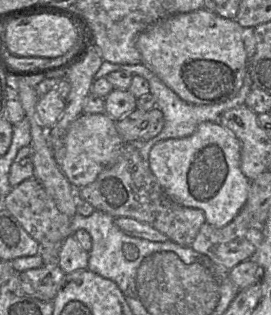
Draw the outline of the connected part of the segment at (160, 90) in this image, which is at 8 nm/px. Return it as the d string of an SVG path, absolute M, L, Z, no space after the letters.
M250 60L247 64L245 76L243 79L243 85L240 88L237 95L225 102L219 104L192 104L182 100L177 94L175 94L155 73L153 73L145 64L115 64L108 61L103 61L99 70L95 75L95 79L105 77L109 73L118 70L125 70L132 75L139 75L145 78L149 83L149 92L155 98L155 107L160 109L164 116L164 126L161 132L154 138L139 143L139 151L144 159L148 159L150 149L159 141L163 141L171 138L184 138L191 135L197 128L197 126L205 121L218 122L220 116L226 110L245 105L245 99L251 89L253 88L251 74L249 72Z

